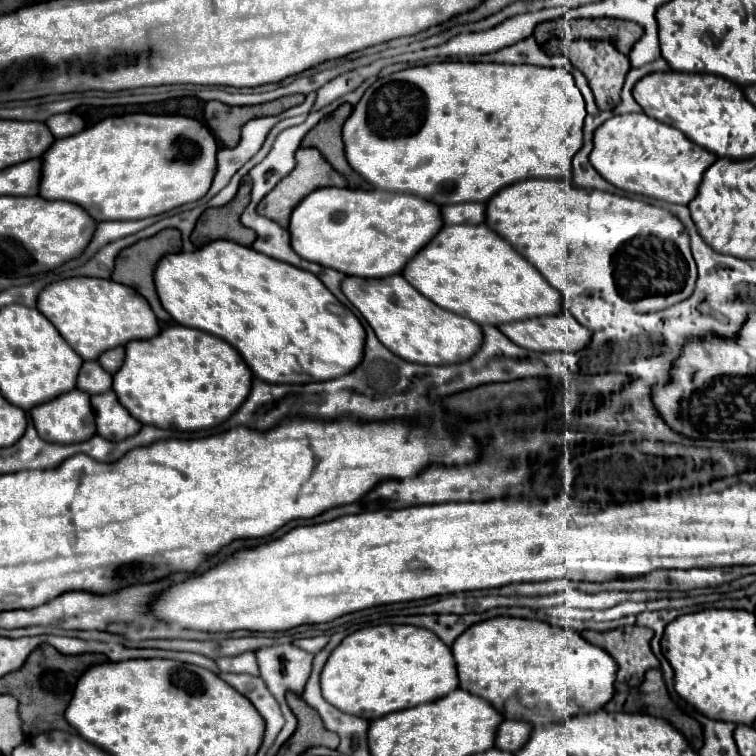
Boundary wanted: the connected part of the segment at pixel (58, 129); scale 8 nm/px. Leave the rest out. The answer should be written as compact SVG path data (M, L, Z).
M60 113L60 115L52 115L48 121L46 121L50 133L60 139L60 137L70 137L70 135L76 135L84 129L84 121L82 117L78 117L76 113Z

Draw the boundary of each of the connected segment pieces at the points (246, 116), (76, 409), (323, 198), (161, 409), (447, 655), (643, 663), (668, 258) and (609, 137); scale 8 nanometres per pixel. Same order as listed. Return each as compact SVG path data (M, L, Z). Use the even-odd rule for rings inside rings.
M288 95L264 105L252 105L252 107L228 107L218 101L208 101L204 105L204 121L218 141L222 141L226 147L232 147L232 145L238 145L240 129L250 119L260 115L278 115L280 111L294 107L302 101L304 101L304 95Z
M72 389L60 397L54 397L54 401L36 405L36 409L30 409L30 415L36 425L38 435L50 443L80 443L80 441L86 441L88 437L92 437L92 433L96 433L90 395L80 389Z
M322 187L294 207L288 231L292 249L308 261L344 275L386 277L400 273L442 225L440 207L410 193Z
M168 325L158 337L130 341L124 365L114 373L112 391L144 425L198 431L226 421L248 397L252 371L232 345L200 329Z
M376 625L348 635L322 669L322 693L336 709L368 721L382 715L436 701L458 687L450 647L414 625Z
M618 627L606 633L582 631L582 637L590 643L606 649L618 663L618 679L632 687L644 681L644 673L658 667L658 659L650 649L652 631L646 627Z
M526 179L504 187L488 201L484 223L526 257L564 299L590 295L616 305L616 295L620 295L634 303L638 313L650 313L668 309L688 299L694 291L696 263L690 253L690 237L684 225L670 211L640 199L594 189L576 189L564 179Z
M644 113L614 115L604 121L594 133L594 149L590 153L594 169L614 187L680 205L688 205L696 197L704 171L716 159L714 153L692 143L676 127L664 125Z

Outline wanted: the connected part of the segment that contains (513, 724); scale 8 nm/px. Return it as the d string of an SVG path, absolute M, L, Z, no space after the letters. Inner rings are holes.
M502 721L498 735L496 735L496 747L508 749L510 753L516 753L530 737L532 725L526 721Z

